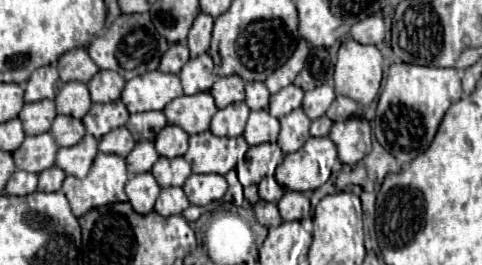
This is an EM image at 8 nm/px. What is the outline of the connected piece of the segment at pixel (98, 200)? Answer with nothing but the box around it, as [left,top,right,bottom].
[60,153,128,217]

